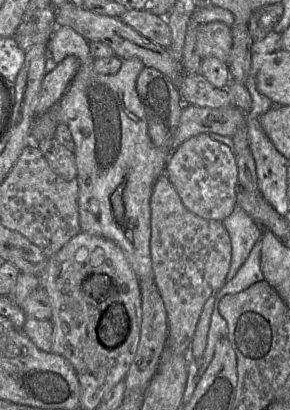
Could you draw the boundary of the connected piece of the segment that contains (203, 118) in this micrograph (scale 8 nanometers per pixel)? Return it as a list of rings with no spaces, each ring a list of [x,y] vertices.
[[[58,26],[54,31],[48,42],[48,56],[51,56],[56,64],[68,56],[75,56],[79,60],[79,68],[67,91],[52,107],[57,111],[57,122],[68,126],[75,143],[74,155],[79,184],[78,210],[81,231],[113,241],[125,254],[139,281],[154,281],[150,252],[150,199],[156,180],[165,174],[165,166],[171,153],[182,142],[201,133],[232,137],[240,127],[247,125],[246,113],[235,106],[208,108],[184,104],[179,125],[173,135],[171,149],[163,151],[151,141],[145,108],[136,88],[137,78],[145,67],[142,61],[123,60],[116,74],[99,74],[94,70],[95,58],[90,52],[89,42],[67,26]]]

